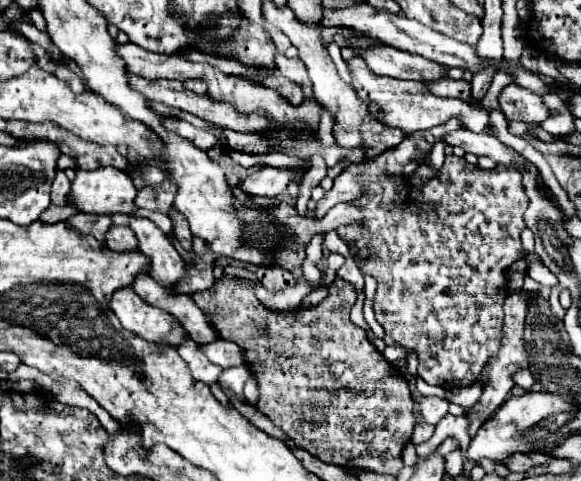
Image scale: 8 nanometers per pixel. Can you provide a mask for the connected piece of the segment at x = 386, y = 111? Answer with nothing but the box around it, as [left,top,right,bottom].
[348,58,492,134]

